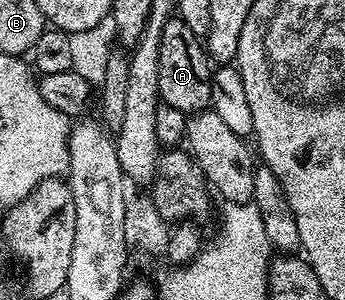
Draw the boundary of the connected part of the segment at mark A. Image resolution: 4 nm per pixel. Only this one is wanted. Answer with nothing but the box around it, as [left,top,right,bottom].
[158,19,215,115]

